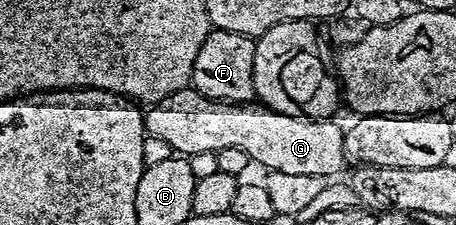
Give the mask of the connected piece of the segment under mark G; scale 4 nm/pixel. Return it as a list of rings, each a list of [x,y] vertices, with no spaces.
[[[185,88],[166,96],[166,100],[153,102],[147,107],[144,116],[144,129],[147,136],[158,136],[166,140],[170,148],[180,156],[210,152],[222,148],[242,148],[253,163],[264,166],[265,171],[290,172],[294,176],[318,176],[328,180],[344,166],[344,130],[336,120],[327,118],[299,118],[286,116],[282,112],[269,110],[263,104],[241,104],[238,102],[215,102],[194,88]]]

